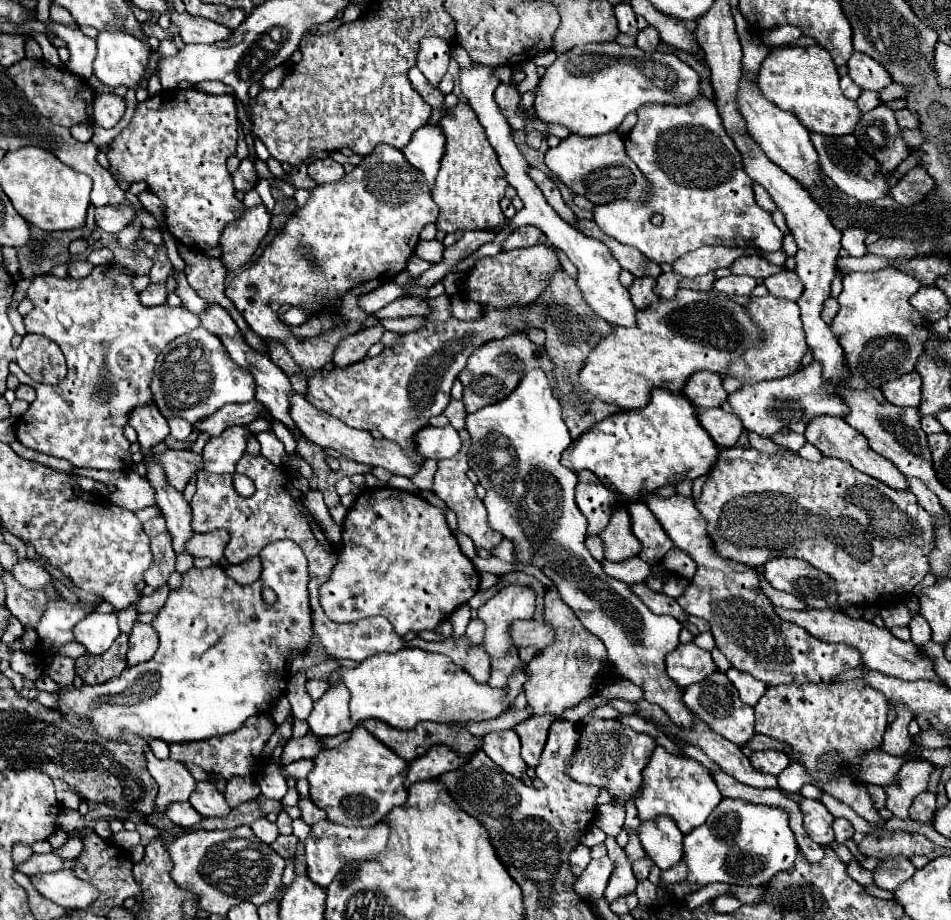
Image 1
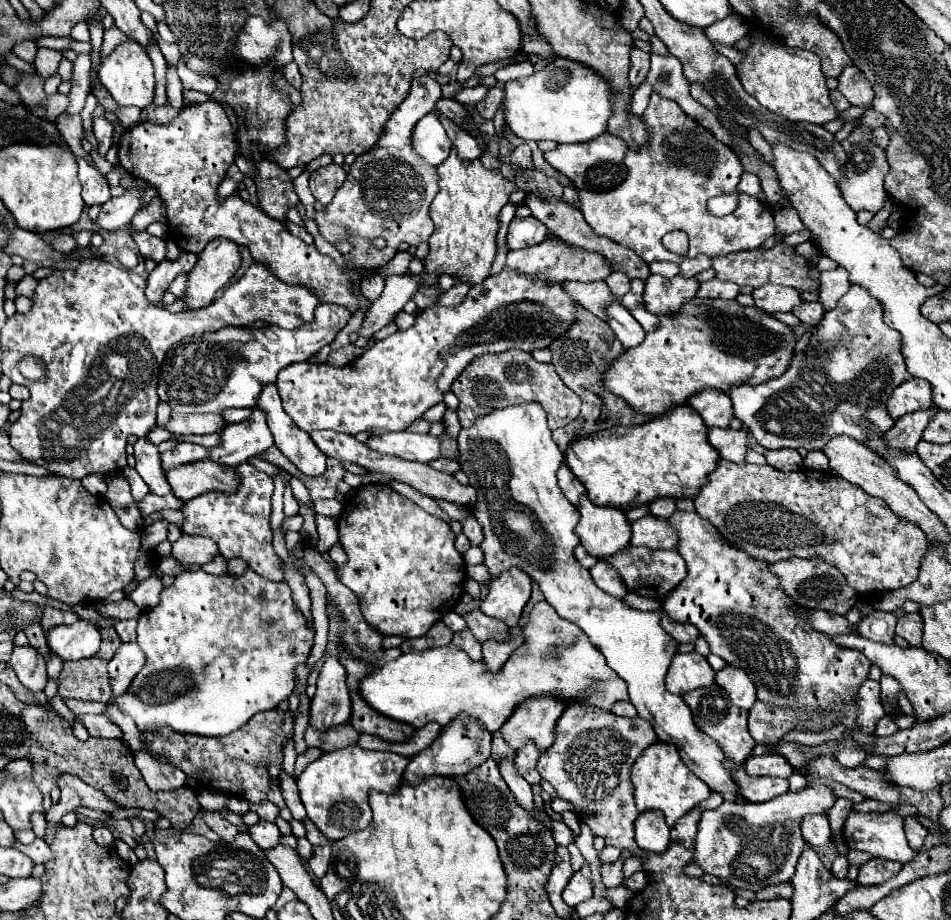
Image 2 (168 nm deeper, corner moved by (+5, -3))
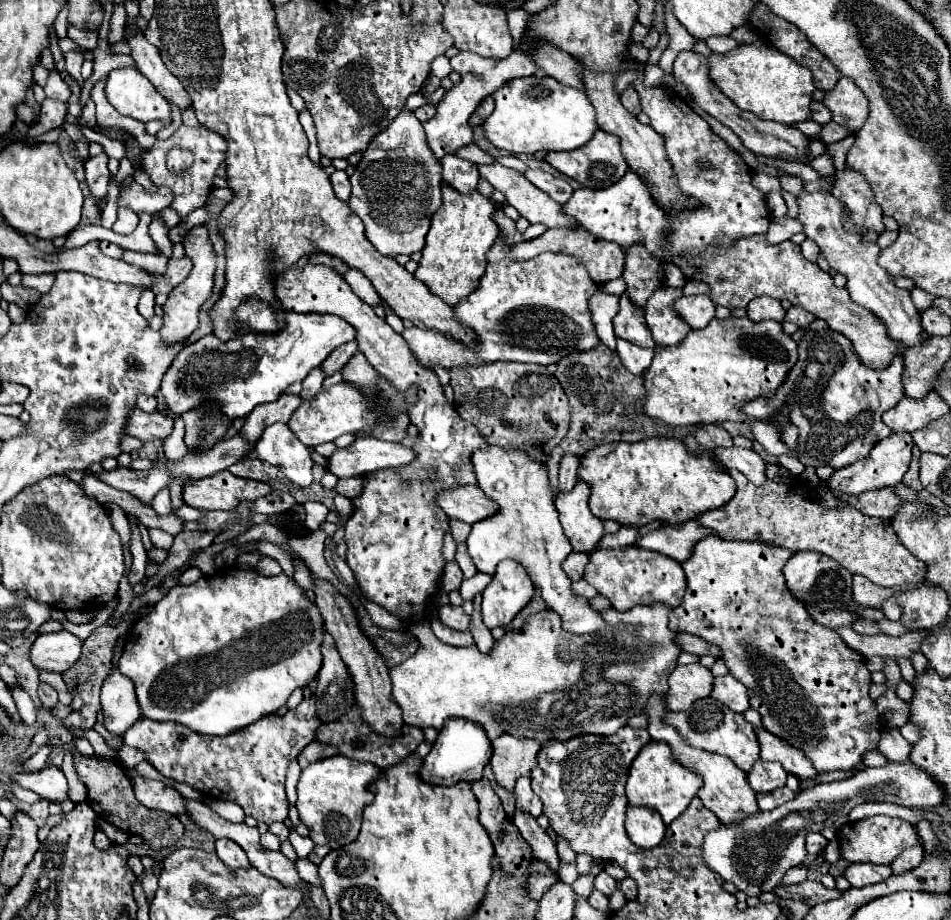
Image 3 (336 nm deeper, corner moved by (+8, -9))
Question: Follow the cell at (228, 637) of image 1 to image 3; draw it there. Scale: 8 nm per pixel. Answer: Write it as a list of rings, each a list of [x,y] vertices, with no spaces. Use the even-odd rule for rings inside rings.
[[[229,568],[225,572],[213,574],[213,576],[203,576],[199,578],[195,584],[177,584],[175,588],[171,588],[155,606],[149,614],[141,616],[129,630],[127,640],[125,640],[125,652],[119,660],[119,668],[123,674],[127,674],[133,684],[135,684],[135,692],[137,692],[137,700],[139,700],[139,708],[143,712],[143,716],[157,720],[157,722],[177,722],[187,726],[189,730],[197,732],[197,734],[205,734],[205,736],[227,736],[233,734],[237,730],[241,730],[243,726],[249,726],[253,722],[257,722],[259,718],[277,712],[279,708],[285,706],[287,698],[291,696],[291,692],[299,686],[309,684],[321,666],[321,646],[323,640],[323,618],[319,614],[319,608],[315,604],[309,602],[309,598],[305,598],[305,592],[293,582],[289,580],[285,574],[279,576],[261,576],[257,570],[239,570],[239,568]]]

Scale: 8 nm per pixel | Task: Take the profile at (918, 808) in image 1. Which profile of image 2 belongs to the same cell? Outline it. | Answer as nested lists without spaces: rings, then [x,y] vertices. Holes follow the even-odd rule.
[[[906,816],[904,818],[904,830],[906,830],[906,838],[908,838],[908,844],[914,852],[918,852],[924,844],[924,838],[928,834],[928,830],[914,818],[914,816]]]

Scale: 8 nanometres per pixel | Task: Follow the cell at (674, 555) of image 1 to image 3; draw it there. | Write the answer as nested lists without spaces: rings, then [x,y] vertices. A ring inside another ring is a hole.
[[[637,546],[627,548],[607,548],[595,550],[591,554],[589,566],[585,568],[585,580],[599,590],[605,598],[611,600],[613,608],[629,610],[637,604],[655,604],[661,602],[665,606],[679,606],[685,594],[685,574],[679,562],[669,556],[661,556],[659,552],[641,550]]]

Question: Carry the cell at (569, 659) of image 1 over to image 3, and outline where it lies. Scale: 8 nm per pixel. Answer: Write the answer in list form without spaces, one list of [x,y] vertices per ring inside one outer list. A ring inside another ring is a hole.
[[[501,734],[493,742],[491,766],[495,782],[513,790],[513,784],[521,776],[529,776],[533,766],[537,766],[537,752],[541,744],[535,738],[517,738]]]

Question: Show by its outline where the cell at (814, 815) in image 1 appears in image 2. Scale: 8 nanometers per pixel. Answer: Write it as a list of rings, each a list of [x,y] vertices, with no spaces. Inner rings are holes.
[[[808,816],[802,822],[802,836],[810,846],[824,846],[830,842],[830,824],[826,816]]]

